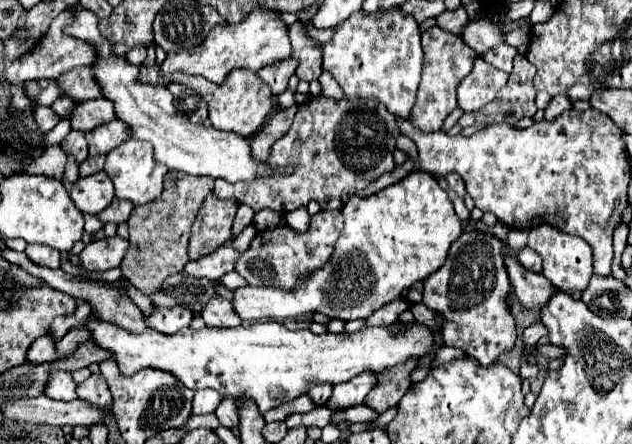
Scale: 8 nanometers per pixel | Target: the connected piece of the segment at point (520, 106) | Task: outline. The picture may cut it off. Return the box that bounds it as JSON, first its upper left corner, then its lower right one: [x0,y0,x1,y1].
[458,55,536,127]

